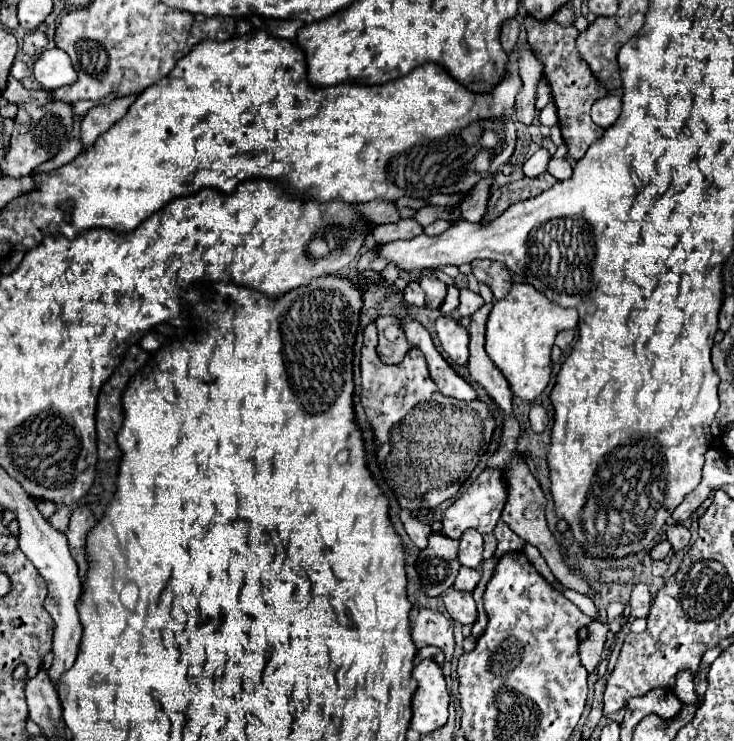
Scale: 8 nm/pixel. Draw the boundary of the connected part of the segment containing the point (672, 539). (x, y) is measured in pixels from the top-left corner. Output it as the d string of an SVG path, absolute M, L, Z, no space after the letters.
M681 524L669 526L665 534L667 534L667 540L669 540L669 544L673 546L675 552L677 552L677 550L683 550L683 548L689 544L689 540L691 540L689 530L687 530L685 526L681 526Z

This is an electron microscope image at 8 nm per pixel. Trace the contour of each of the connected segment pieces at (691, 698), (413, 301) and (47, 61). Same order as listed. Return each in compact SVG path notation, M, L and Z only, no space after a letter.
M679 672L679 674L677 674L677 682L675 682L673 692L675 692L675 696L677 696L679 700L683 700L685 704L695 704L695 706L699 706L699 702L701 702L701 698L699 698L697 692L695 692L693 676L691 676L689 672Z
M413 282L413 284L409 284L409 286L405 288L403 298L405 298L405 302L411 304L411 306L425 306L425 292L421 290L421 286L419 286L417 282Z
M59 48L41 52L41 56L35 62L33 74L37 82L47 90L69 86L77 80L77 72L73 70L69 56Z

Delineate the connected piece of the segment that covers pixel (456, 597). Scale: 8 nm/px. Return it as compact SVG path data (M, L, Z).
M449 590L445 594L445 608L451 614L453 620L461 624L473 624L477 620L477 608L471 592L459 592L459 590Z

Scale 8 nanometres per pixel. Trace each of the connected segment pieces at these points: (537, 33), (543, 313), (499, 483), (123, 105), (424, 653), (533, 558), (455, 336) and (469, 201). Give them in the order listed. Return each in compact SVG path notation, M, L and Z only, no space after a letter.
M563 6L547 20L535 20L533 16L527 16L525 30L527 30L529 44L533 46L535 54L543 62L543 74L551 84L551 94L557 106L557 116L559 116L559 128L561 128L563 142L567 144L569 156L573 160L581 160L587 148L603 136L603 130L591 120L590 111L595 100L603 98L607 90L603 88L601 82L597 82L589 64L579 56L577 46L575 46L579 30L575 28L573 22L575 22L573 8Z
M515 282L511 292L495 302L487 320L487 344L485 350L495 366L507 378L511 392L521 400L533 402L551 380L551 346L555 336L565 328L577 326L577 310L561 308L551 302L543 292L537 292L531 284Z
M487 468L485 472L479 474L479 478L461 494L461 498L447 508L445 516L443 516L443 528L441 528L441 534L449 536L449 538L455 538L459 540L463 536L465 530L469 528L475 528L479 530L481 534L491 534L495 524L499 522L501 518L501 510L505 506L505 500L507 500L507 482L505 482L505 476L503 476L503 470L499 468Z
M133 94L133 96L127 96L127 98L119 98L107 106L95 106L91 108L83 122L81 122L81 132L79 132L79 140L81 140L81 152L85 152L103 132L107 132L115 122L119 122L129 106L135 102L139 94Z
M425 646L425 648L421 648L421 650L417 652L415 660L419 662L419 660L423 660L423 658L431 658L431 660L435 660L439 666L445 662L445 654L443 654L439 648L435 648L435 646Z
M527 544L525 548L523 548L523 552L527 554L527 558L529 558L529 562L537 568L537 572L541 572L541 576L551 584L551 586L559 586L559 582L555 580L555 576L551 574L551 570L549 570L549 566L545 564L545 560L543 560L543 556L541 556L541 552L535 548L535 546L531 546L531 544Z
M441 316L435 322L437 336L441 340L443 350L449 354L449 358L461 366L467 364L469 358L469 330L451 320L449 316Z
M493 178L481 180L463 200L461 204L461 216L469 222L481 222L485 208L487 208L487 200L489 200L489 192L491 192L491 184Z

